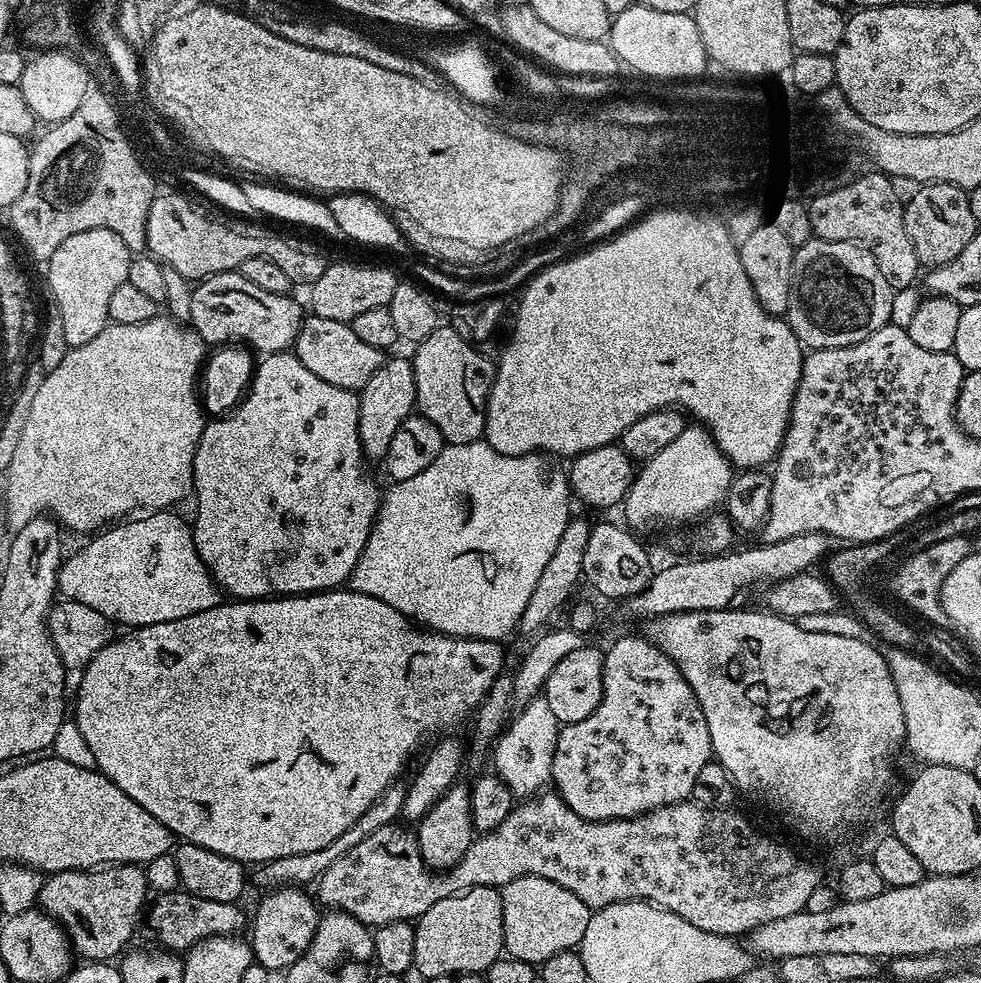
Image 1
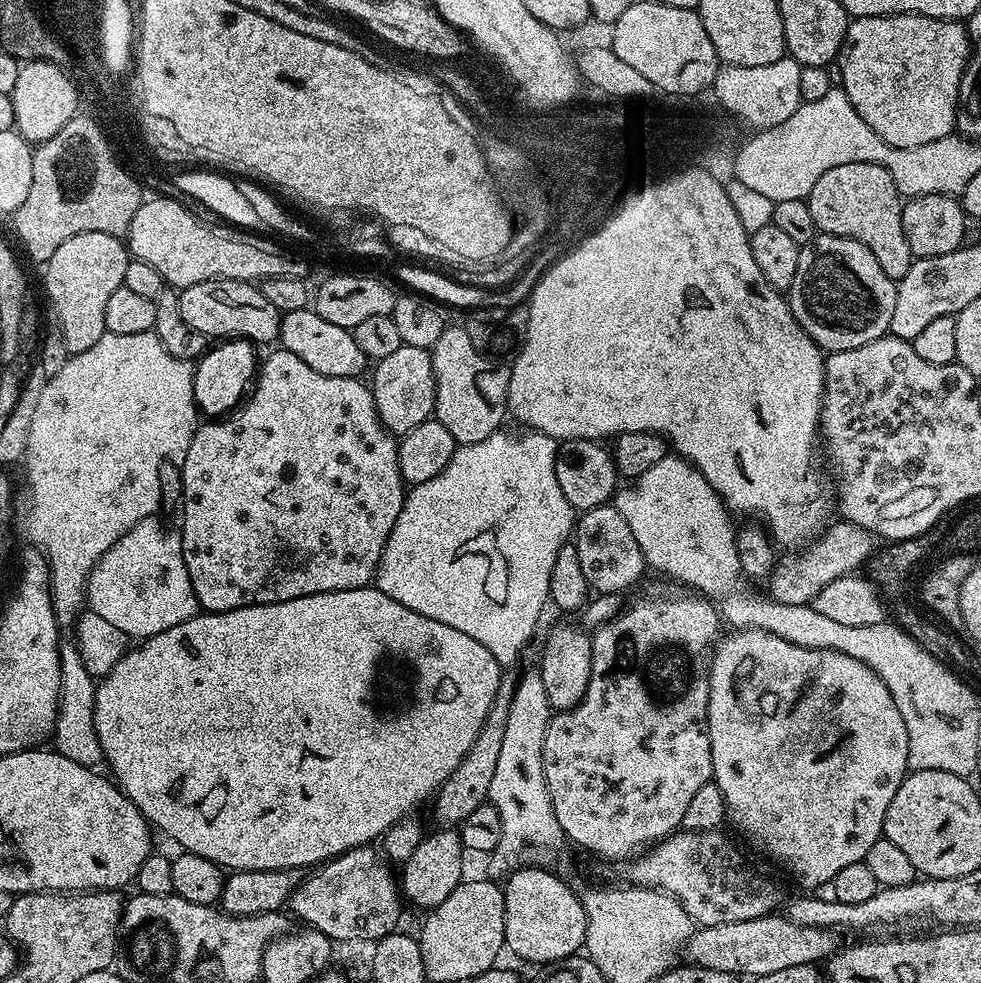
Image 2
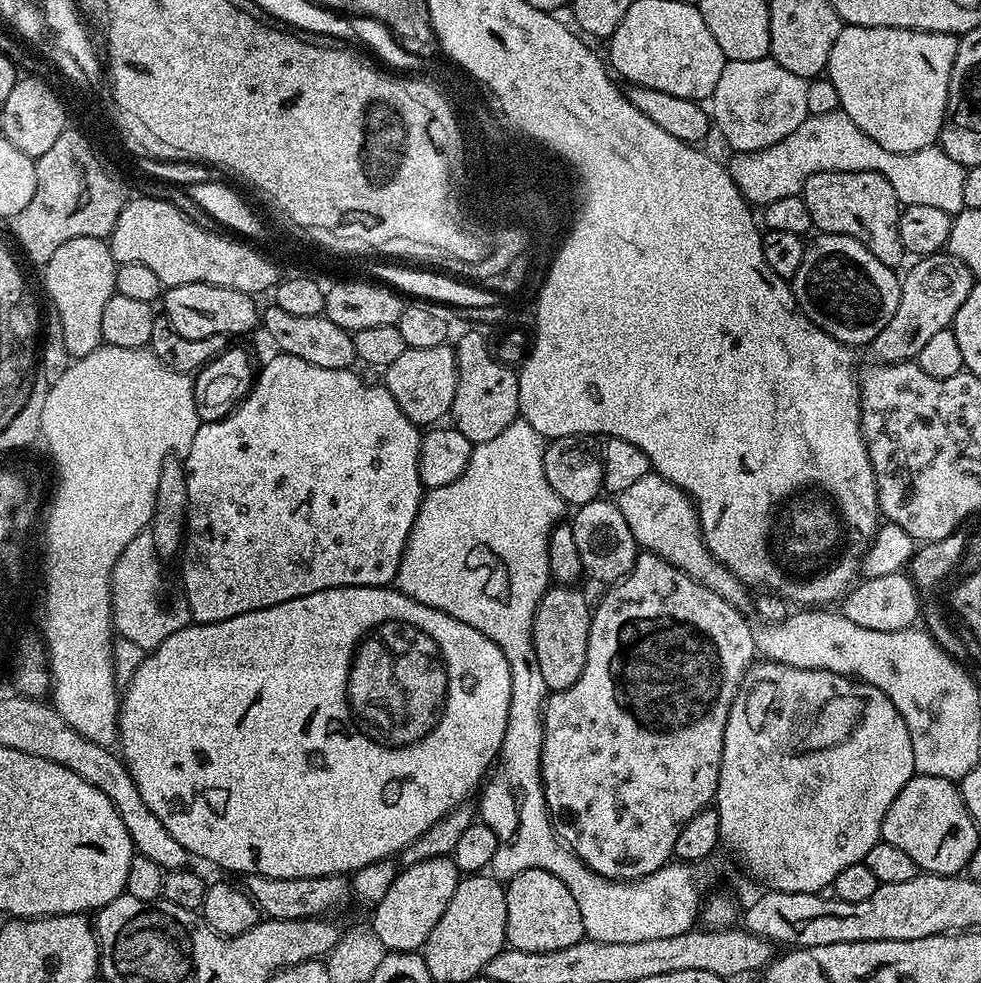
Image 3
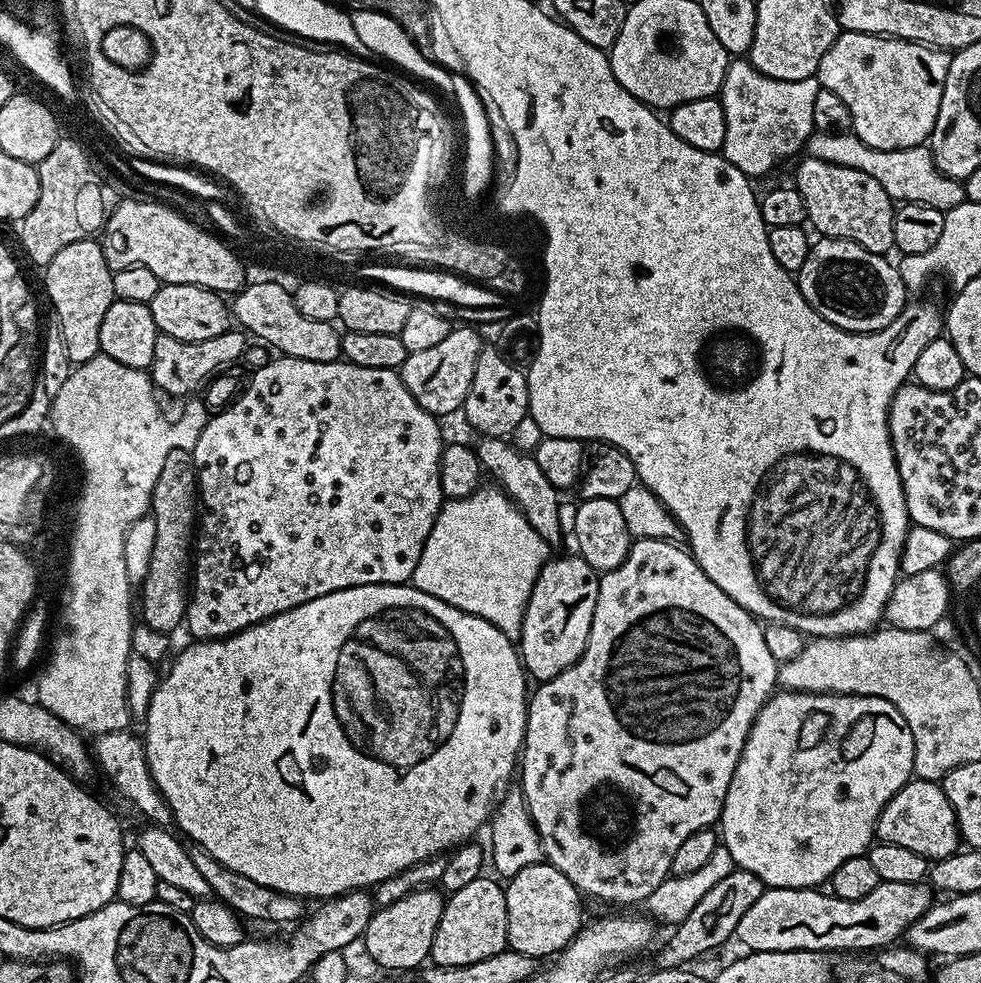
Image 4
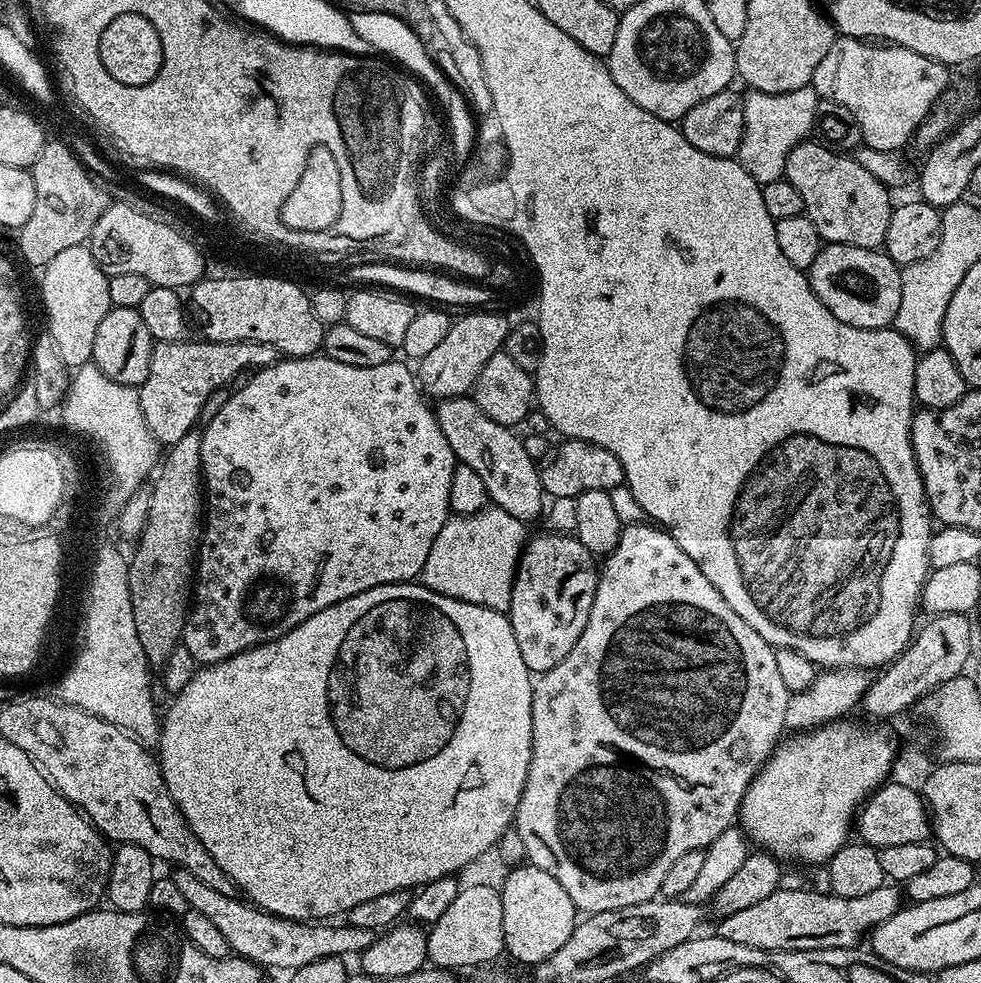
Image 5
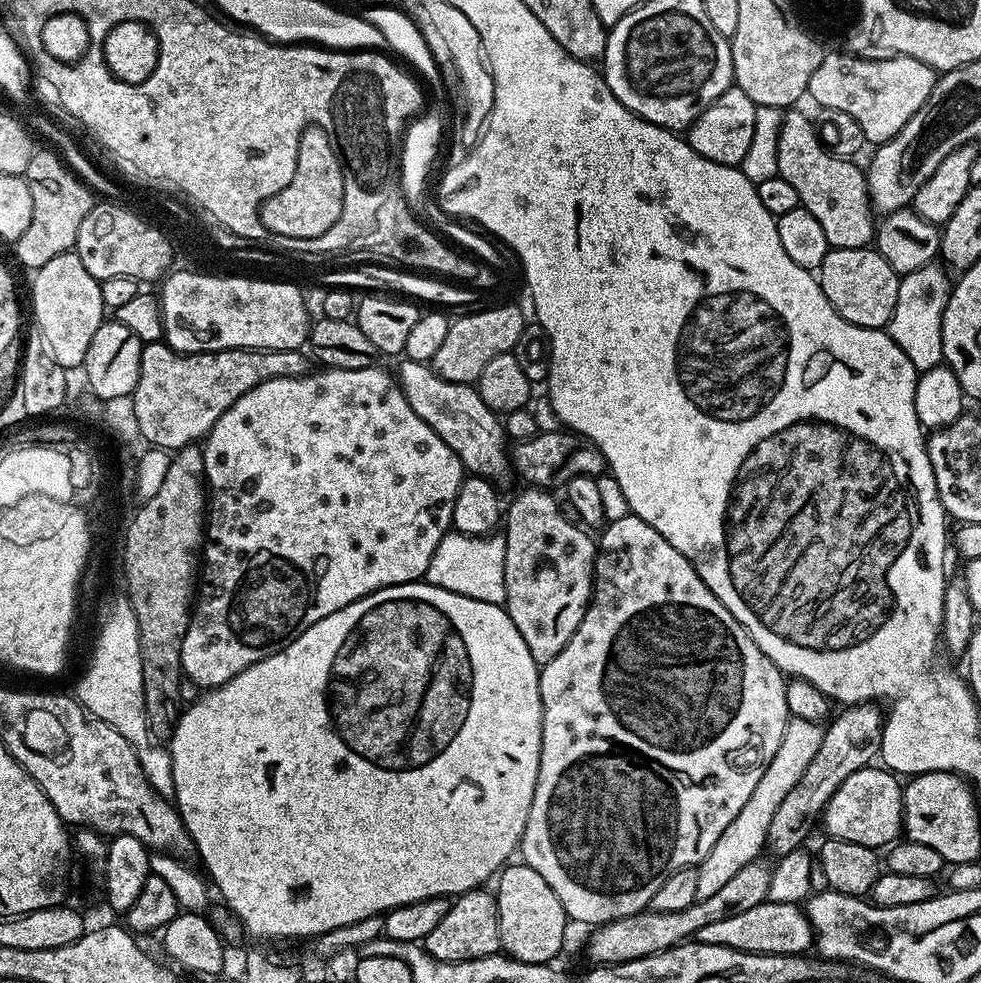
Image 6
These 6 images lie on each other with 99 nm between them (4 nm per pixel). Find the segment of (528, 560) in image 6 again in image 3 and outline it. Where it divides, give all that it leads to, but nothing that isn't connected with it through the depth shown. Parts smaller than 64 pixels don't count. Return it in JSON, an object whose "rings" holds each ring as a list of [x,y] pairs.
{"rings":[[[576,586],[549,587],[536,607],[532,641],[534,654],[538,654],[538,667],[542,669],[542,678],[546,681],[549,693],[561,692],[574,686],[586,666],[593,609],[590,604],[588,608],[588,600],[580,590]]]}

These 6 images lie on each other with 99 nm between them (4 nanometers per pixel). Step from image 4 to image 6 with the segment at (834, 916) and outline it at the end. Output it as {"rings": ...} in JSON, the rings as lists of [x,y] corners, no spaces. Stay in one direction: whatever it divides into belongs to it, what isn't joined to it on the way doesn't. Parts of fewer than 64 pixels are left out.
{"rings":[[[769,898],[743,914],[734,914],[730,918],[710,922],[710,926],[702,926],[702,930],[696,932],[695,939],[710,946],[730,946],[730,950],[742,950],[750,954],[799,956],[813,947],[814,933],[807,911],[800,904],[786,904],[783,899]]]}

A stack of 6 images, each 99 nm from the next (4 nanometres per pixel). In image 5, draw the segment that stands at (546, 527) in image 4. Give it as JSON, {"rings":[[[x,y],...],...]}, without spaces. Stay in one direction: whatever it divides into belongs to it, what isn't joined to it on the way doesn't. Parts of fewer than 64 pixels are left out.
{"rings":[[[471,395],[441,400],[434,411],[442,434],[446,434],[446,442],[450,442],[450,450],[454,450],[459,463],[470,466],[470,470],[482,477],[489,501],[496,506],[506,506],[508,513],[519,520],[538,519],[546,497],[537,461],[526,454],[523,439],[519,435],[516,437],[513,429],[486,418]]]}

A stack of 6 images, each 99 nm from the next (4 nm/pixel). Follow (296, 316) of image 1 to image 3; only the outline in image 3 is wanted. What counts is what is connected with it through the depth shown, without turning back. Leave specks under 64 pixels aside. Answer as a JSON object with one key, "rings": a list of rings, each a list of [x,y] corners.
{"rings":[[[183,284],[167,289],[162,296],[162,315],[182,338],[210,338],[228,336],[232,332],[248,332],[259,325],[262,312],[251,295],[242,290],[213,284]]]}

